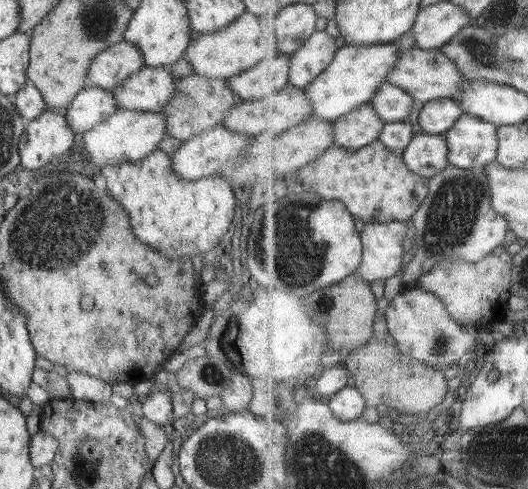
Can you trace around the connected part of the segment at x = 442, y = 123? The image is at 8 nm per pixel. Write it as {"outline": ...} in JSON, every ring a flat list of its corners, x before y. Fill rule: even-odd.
{"outline":[[442,98,425,102,421,123,429,134,447,134,458,125,458,121,466,114,463,105,455,98]]}

